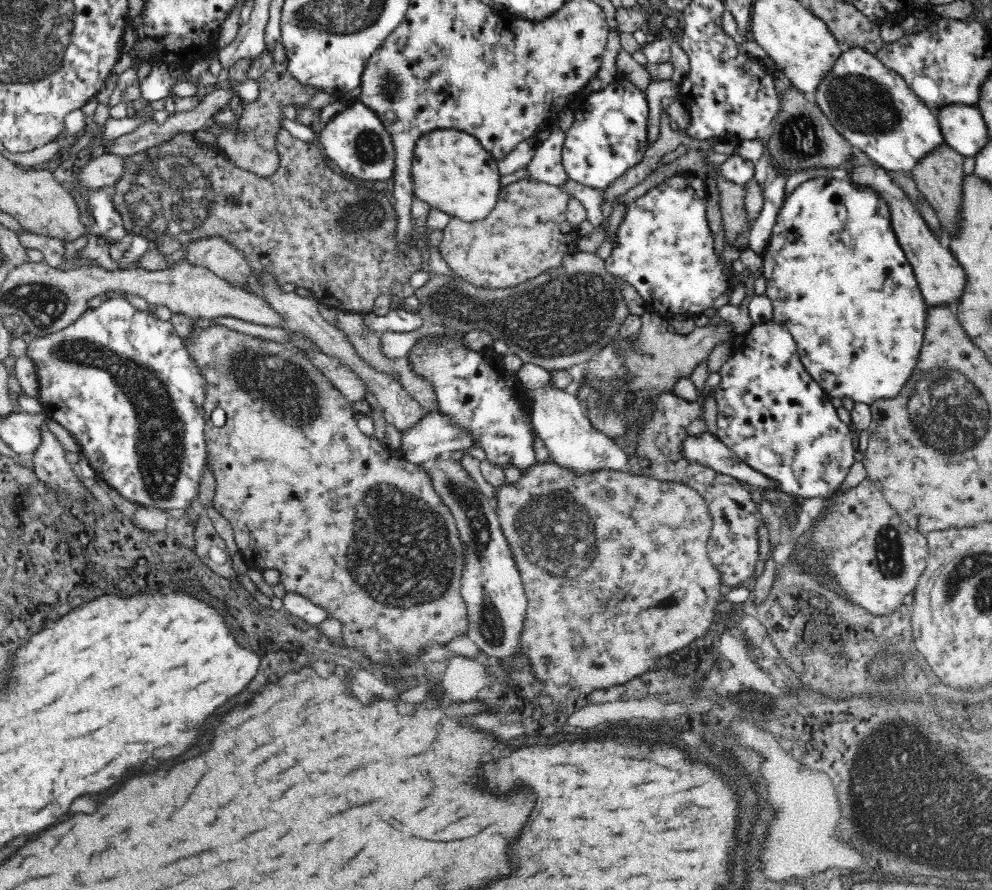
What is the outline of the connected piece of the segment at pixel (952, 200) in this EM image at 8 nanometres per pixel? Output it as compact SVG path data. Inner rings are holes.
M942 143L923 154L917 164L911 168L911 178L916 188L942 221L942 231L945 233L943 234L944 244L948 244L950 238L954 236L957 208L961 203L962 179L965 175L962 169L963 158L964 155L952 150L946 143Z

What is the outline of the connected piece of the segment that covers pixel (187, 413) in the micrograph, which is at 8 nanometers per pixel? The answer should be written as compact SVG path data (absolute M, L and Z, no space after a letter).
M115 297L104 301L97 309L88 309L66 329L60 330L44 338L28 336L27 354L33 360L39 379L39 396L41 404L45 407L45 414L49 418L58 421L64 428L68 429L81 450L90 462L93 470L111 486L116 489L127 500L134 501L154 508L186 508L190 506L190 500L196 494L199 487L201 474L203 473L207 460L207 444L205 437L204 404L206 400L206 377L202 375L196 361L190 358L188 349L176 334L174 326L166 320L161 320L155 313L139 310L130 302Z

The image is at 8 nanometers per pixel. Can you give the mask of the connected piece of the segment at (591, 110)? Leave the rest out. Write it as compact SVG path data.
M617 77L604 90L592 92L575 112L575 121L565 132L562 162L568 179L590 188L605 189L642 160L650 146L646 124L646 96L624 77Z

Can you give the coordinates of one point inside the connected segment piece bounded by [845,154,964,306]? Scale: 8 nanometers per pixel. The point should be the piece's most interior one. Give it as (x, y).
(939, 279)

